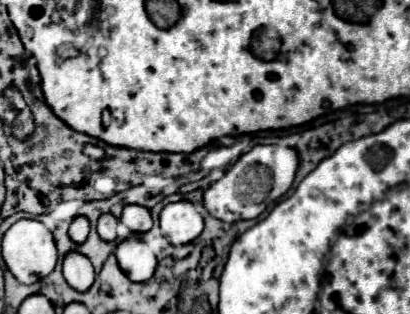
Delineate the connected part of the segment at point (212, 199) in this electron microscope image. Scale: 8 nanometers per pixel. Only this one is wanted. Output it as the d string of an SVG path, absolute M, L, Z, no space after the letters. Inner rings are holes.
M255 145L249 153L239 157L219 181L209 185L209 189L203 195L205 211L211 217L225 223L235 223L239 219L257 219L273 201L277 201L289 191L297 167L299 167L299 159L295 149L281 145ZM251 167L259 167L259 169L265 167L269 177L253 177Z

